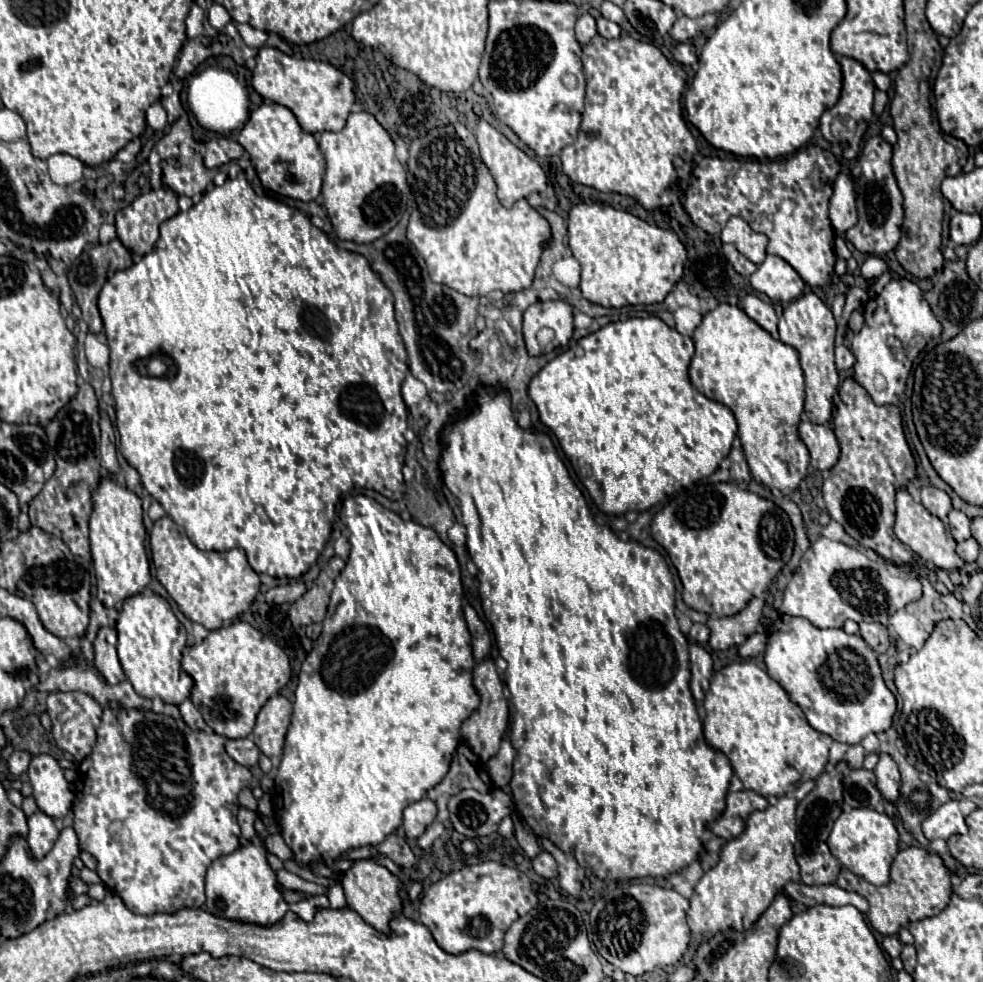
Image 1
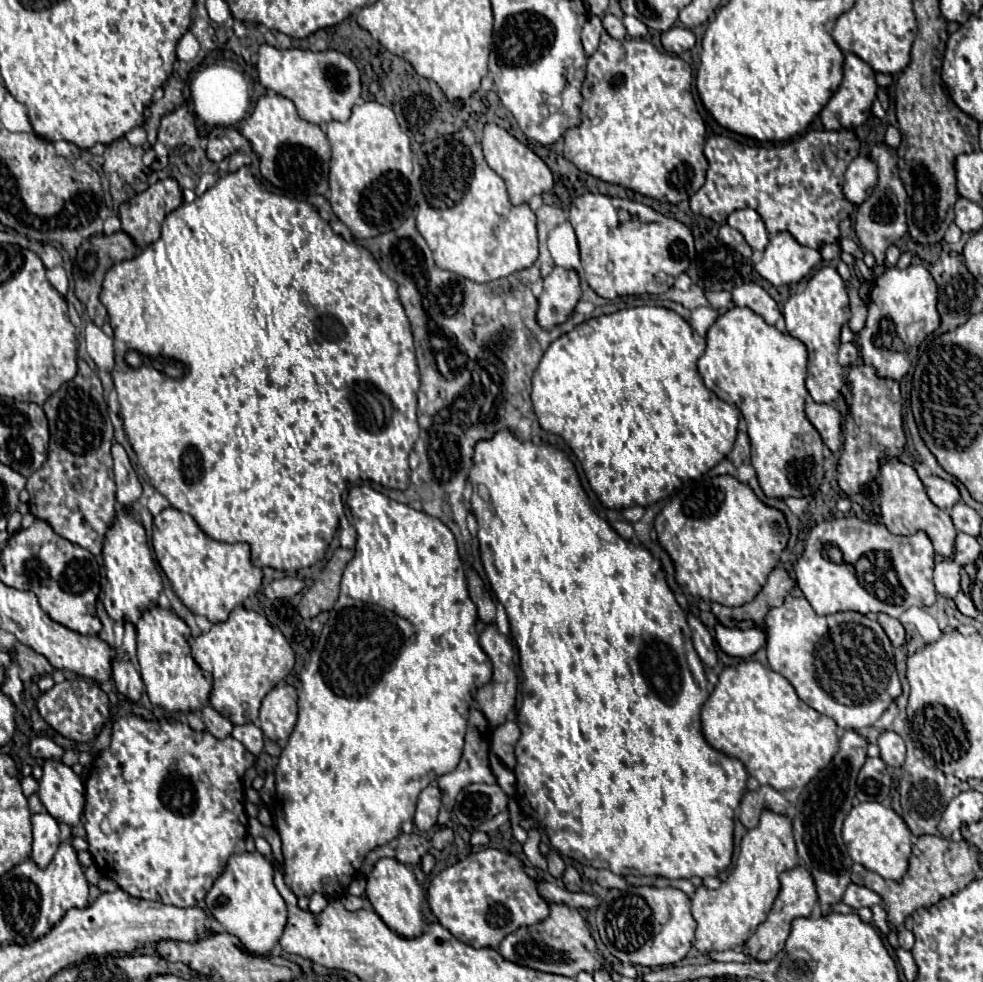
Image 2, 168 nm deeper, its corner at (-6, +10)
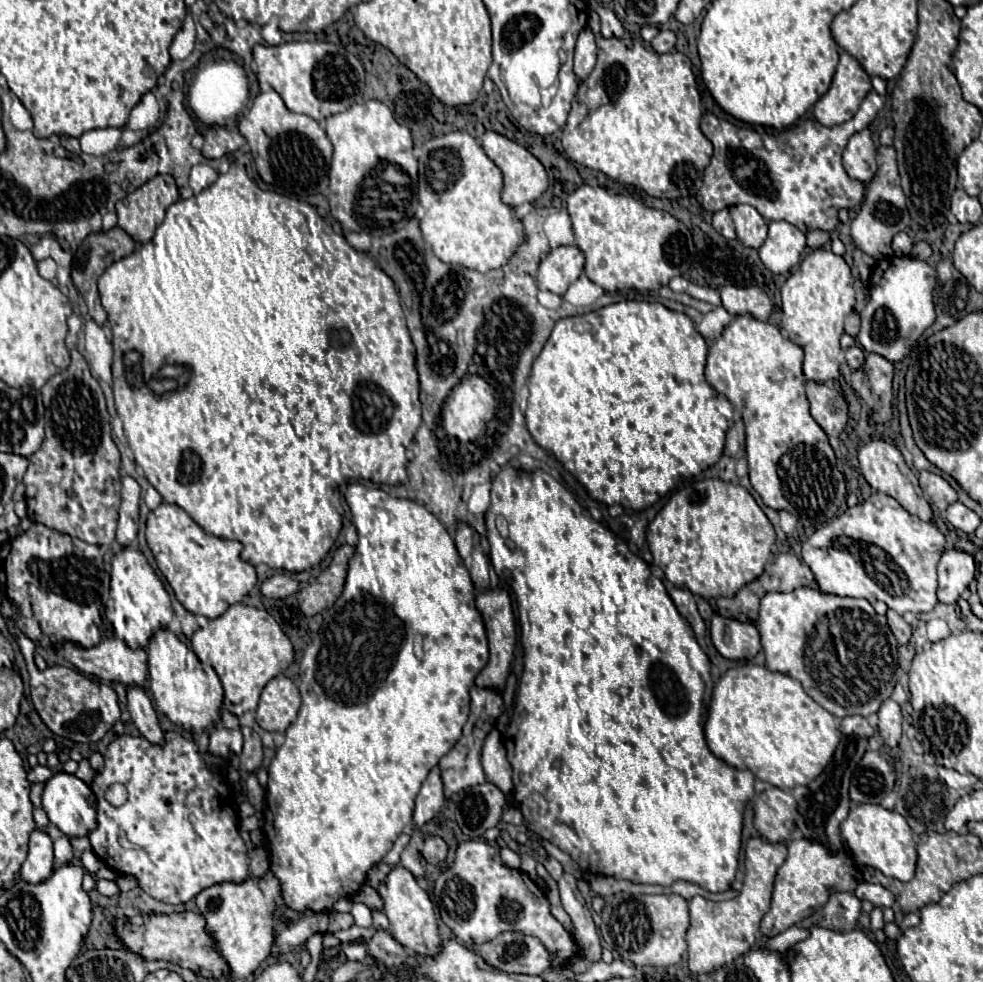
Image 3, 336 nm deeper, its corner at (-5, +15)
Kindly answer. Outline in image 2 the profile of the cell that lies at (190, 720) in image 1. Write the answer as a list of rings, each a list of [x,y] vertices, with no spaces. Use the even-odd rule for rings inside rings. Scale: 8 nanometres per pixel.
[[[202,706],[200,708],[200,718],[206,724],[206,730],[210,734],[214,734],[216,738],[226,738],[232,732],[232,724],[228,718],[224,718],[222,714],[218,714],[212,706]]]

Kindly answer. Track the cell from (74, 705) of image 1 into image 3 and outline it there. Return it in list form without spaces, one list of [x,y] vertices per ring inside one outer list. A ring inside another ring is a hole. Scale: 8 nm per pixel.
[[[23,633],[17,637],[17,643],[27,661],[27,669],[31,675],[31,699],[33,699],[33,705],[35,705],[39,717],[43,719],[43,723],[55,735],[67,737],[75,743],[97,743],[99,739],[103,739],[107,735],[107,731],[121,717],[115,689],[111,689],[109,685],[105,685],[101,681],[89,679],[69,667],[51,667],[51,669],[39,671],[37,665],[33,663],[35,643],[29,637],[25,637]]]

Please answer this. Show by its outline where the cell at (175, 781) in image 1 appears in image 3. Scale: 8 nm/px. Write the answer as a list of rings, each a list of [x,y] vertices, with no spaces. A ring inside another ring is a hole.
[[[165,733],[165,745],[153,747],[143,737],[117,737],[107,753],[105,767],[93,779],[93,793],[97,797],[97,829],[89,833],[95,855],[113,871],[121,875],[135,875],[139,887],[157,901],[179,905],[191,901],[199,891],[231,881],[243,883],[249,879],[247,847],[237,833],[237,807],[227,783],[219,773],[209,771],[209,763],[223,765],[223,759],[211,753],[201,755],[197,745],[181,733]],[[121,783],[129,791],[129,799],[121,807],[105,801],[109,785]]]

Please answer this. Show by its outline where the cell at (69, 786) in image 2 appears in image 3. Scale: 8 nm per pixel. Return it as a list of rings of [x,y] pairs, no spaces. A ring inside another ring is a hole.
[[[55,773],[55,777],[45,783],[43,809],[49,817],[49,821],[57,829],[61,829],[67,837],[87,837],[91,833],[91,829],[95,829],[95,825],[97,825],[93,791],[89,789],[89,785],[85,785],[75,775],[69,775],[69,773]]]

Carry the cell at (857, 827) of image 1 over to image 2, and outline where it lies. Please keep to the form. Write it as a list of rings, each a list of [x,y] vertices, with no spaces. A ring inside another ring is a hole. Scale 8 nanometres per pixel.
[[[862,802],[856,804],[842,826],[842,840],[848,848],[848,854],[854,862],[862,864],[864,868],[880,874],[888,880],[900,880],[908,868],[908,858],[912,850],[910,830],[906,822],[892,810],[882,806],[880,802]]]

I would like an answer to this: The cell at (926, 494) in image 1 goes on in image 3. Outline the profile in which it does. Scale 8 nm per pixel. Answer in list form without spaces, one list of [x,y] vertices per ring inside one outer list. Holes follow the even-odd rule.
[[[921,471],[919,473],[919,485],[921,485],[923,493],[927,495],[927,499],[931,501],[931,505],[935,505],[941,511],[957,501],[955,489],[941,475],[935,475],[935,473],[929,473],[929,471]]]

